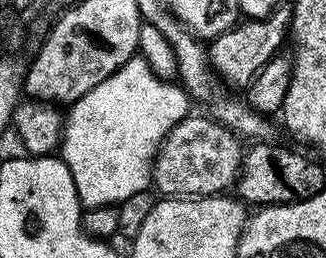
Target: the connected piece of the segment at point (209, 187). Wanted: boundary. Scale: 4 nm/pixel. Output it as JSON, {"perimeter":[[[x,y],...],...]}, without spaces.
{"perimeter":[[[187,116],[182,118],[166,134],[166,139],[158,146],[152,163],[152,186],[158,189],[159,195],[167,198],[209,198],[221,195],[235,185],[238,181],[238,172],[242,169],[242,156],[244,153],[243,143],[239,135],[227,126],[220,126],[213,118],[201,116],[194,118]]]}

